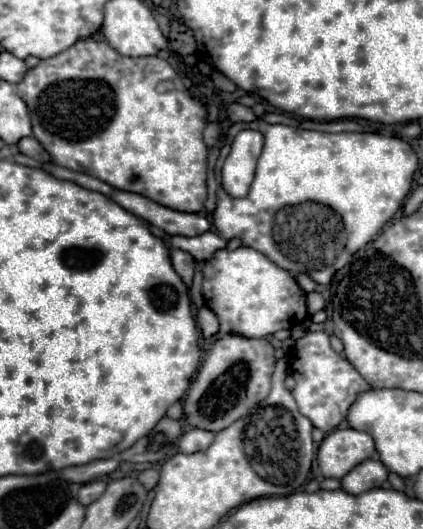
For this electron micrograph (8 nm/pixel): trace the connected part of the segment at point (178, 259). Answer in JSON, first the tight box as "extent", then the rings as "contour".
{"extent":[170,249,194,287],"contour":[[[170,249],[170,257],[172,257],[172,265],[176,269],[176,273],[180,277],[184,277],[184,283],[190,287],[192,285],[192,271],[194,271],[194,257],[186,251],[180,249]]]}

